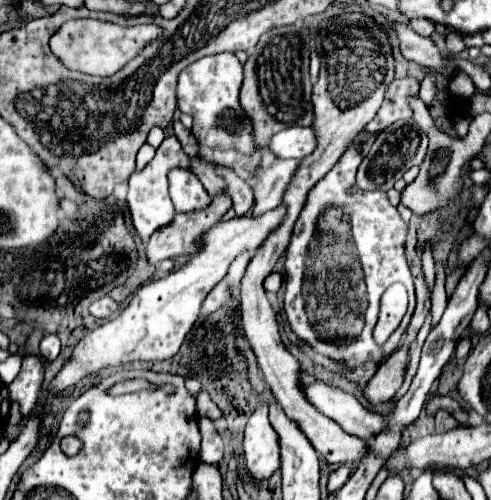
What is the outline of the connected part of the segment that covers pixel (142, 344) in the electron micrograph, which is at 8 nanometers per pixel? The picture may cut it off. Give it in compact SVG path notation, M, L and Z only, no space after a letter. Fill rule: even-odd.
M279 205L259 217L233 217L225 223L213 225L205 235L205 247L199 249L199 253L195 253L179 271L173 271L167 277L145 285L129 301L127 309L123 309L115 319L103 323L99 329L91 331L83 341L79 341L69 363L65 363L65 367L57 373L51 391L61 393L63 389L75 385L83 375L97 371L101 367L115 367L135 359L155 361L173 357L179 351L185 335L197 321L201 303L205 301L207 293L227 275L229 265L239 253L249 251L253 255L253 249L259 249L259 245L271 235L271 231L277 229L285 209L287 207Z

